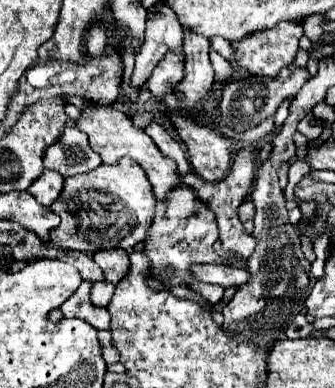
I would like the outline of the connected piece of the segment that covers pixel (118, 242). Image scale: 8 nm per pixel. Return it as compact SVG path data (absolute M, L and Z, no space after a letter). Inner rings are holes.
M123 158L121 162L109 166L101 164L87 174L77 174L65 180L65 188L59 200L51 206L55 214L61 216L61 224L51 232L51 242L63 250L81 250L95 252L107 248L133 248L135 244L147 238L147 230L151 226L151 218L155 214L155 194L151 192L151 184L147 182L147 174L143 174L141 166L131 158ZM95 190L107 196L113 196L117 202L91 202L91 196L85 192ZM105 208L107 216L105 218ZM107 220L115 226L107 228Z

